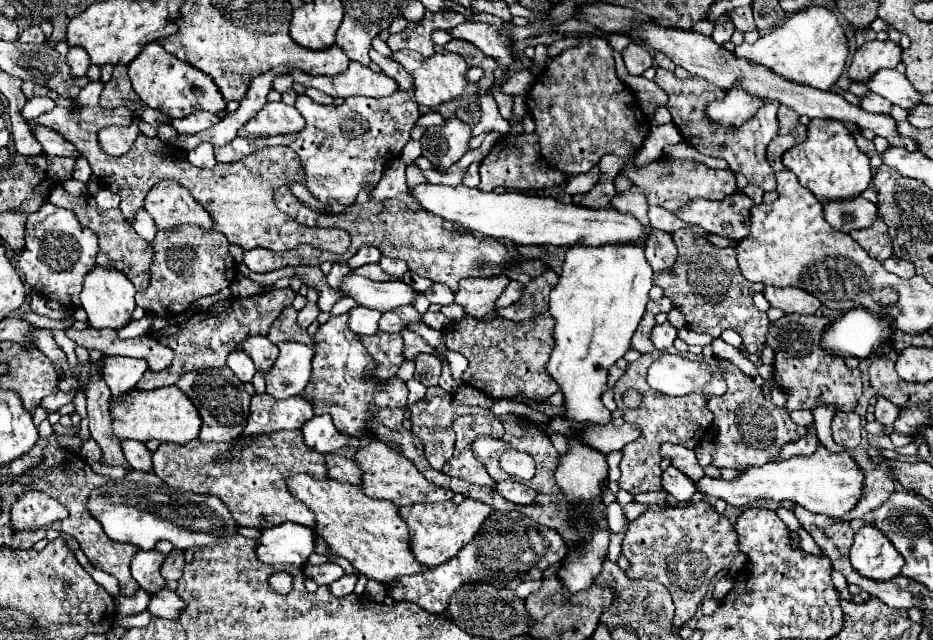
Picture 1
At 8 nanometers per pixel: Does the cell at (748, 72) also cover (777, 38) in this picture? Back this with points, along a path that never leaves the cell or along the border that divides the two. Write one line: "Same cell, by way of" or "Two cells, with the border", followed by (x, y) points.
Two cells, with the border (734, 52), (738, 57), (746, 58), (754, 63), (759, 63), (761, 66), (769, 67), (769, 70), (781, 75), (781, 78), (809, 86)

